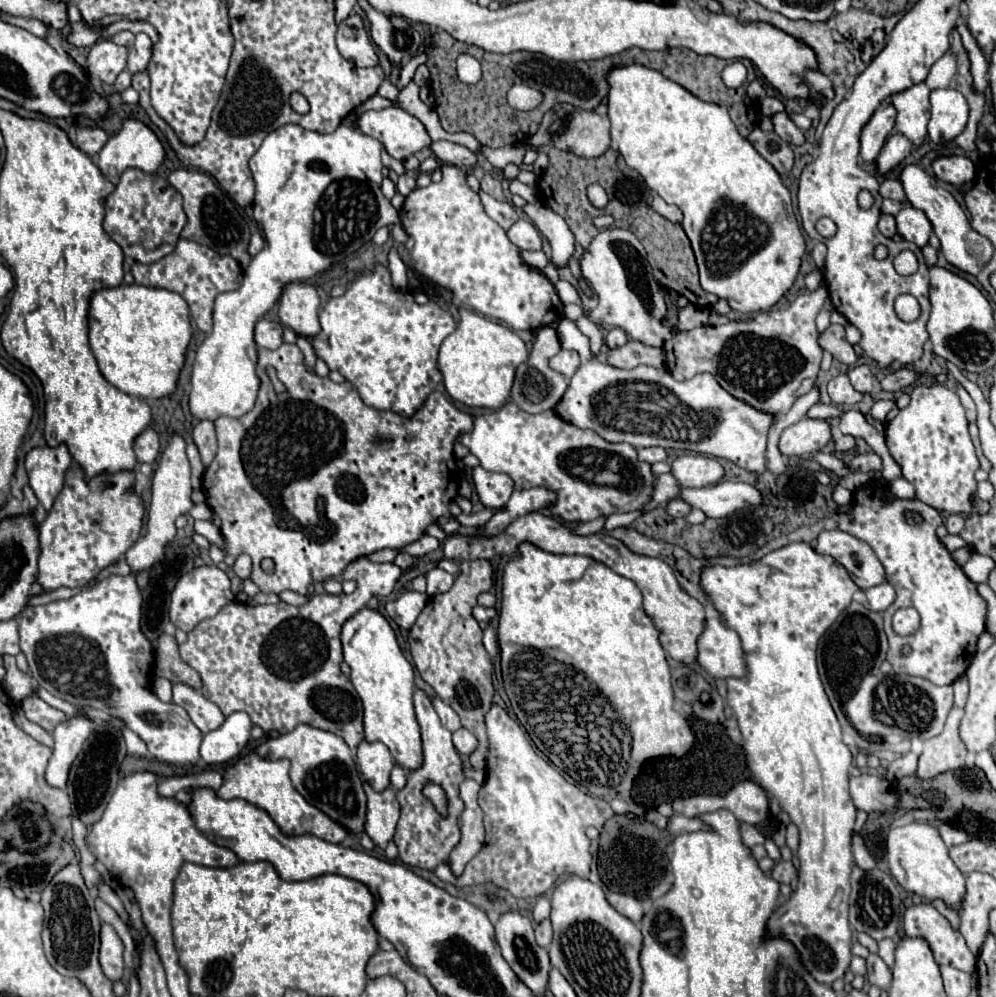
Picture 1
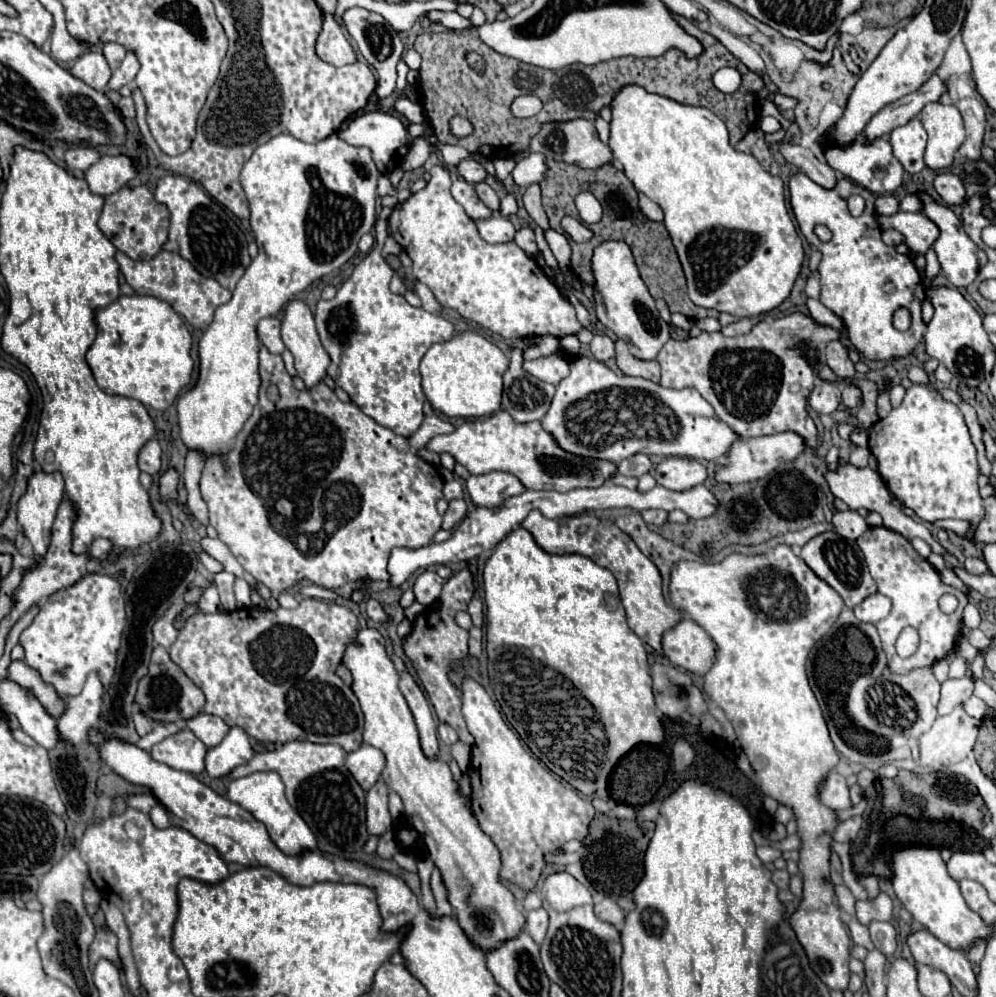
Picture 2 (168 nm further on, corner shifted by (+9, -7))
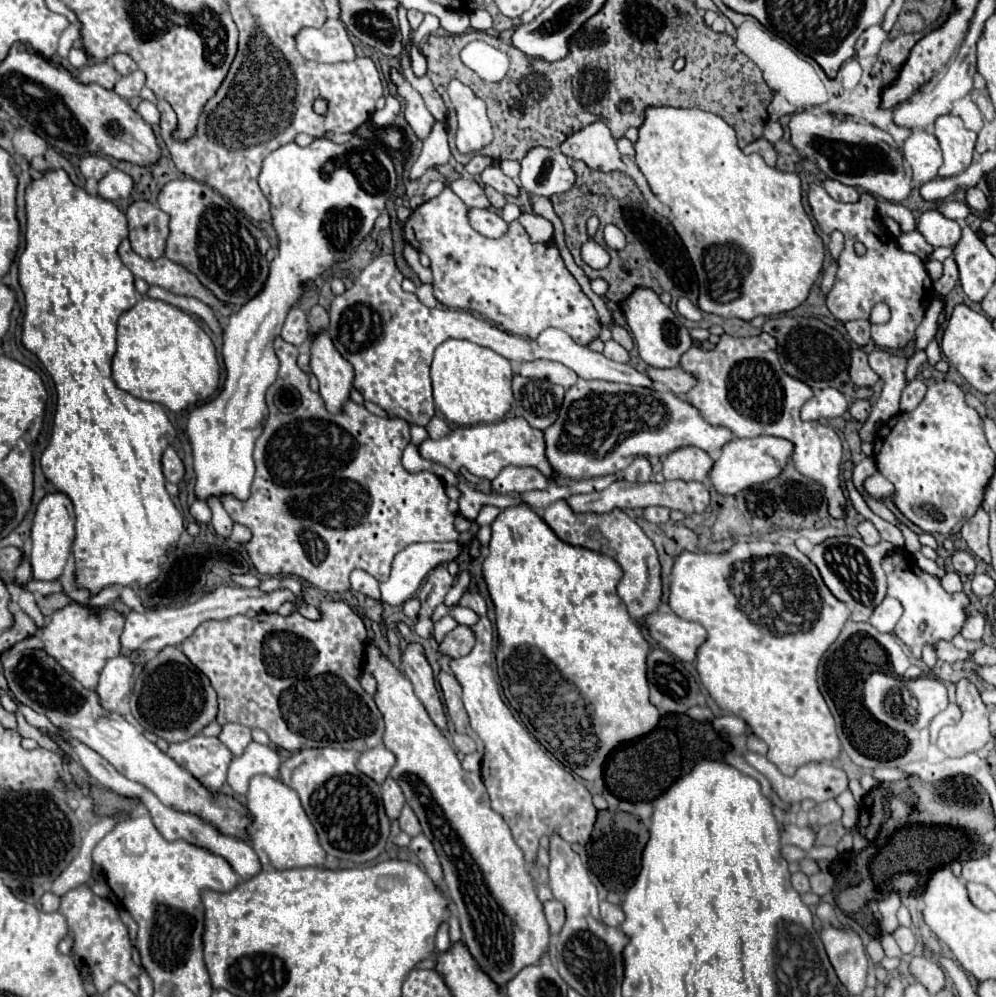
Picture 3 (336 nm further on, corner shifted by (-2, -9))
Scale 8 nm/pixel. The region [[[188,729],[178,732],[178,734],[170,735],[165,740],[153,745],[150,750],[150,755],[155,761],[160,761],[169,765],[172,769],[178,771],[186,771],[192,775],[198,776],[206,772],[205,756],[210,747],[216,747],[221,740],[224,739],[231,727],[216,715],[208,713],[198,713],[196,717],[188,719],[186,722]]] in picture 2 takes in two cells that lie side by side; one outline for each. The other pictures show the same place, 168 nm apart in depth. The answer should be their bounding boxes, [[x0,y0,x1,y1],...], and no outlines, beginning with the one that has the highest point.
[[186,711,231,748],[150,728,209,776]]

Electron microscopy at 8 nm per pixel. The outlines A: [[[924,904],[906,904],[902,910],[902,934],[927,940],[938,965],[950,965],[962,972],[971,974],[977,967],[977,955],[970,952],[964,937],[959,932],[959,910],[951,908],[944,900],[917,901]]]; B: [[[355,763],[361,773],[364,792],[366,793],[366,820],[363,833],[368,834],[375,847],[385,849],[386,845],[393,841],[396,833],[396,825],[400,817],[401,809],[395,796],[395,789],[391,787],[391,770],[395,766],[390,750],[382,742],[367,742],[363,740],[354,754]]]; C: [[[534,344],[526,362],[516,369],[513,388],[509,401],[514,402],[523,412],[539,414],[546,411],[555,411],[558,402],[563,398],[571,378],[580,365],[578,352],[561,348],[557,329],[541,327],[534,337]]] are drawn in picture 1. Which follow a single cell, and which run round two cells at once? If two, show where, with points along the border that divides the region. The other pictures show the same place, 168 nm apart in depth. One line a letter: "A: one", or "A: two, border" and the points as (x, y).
A: two, border (931, 901), (949, 924), (958, 931)
B: two, border (364, 782), (376, 791), (381, 791), (388, 786), (390, 787)
C: two, border (561, 348), (548, 363), (568, 379)

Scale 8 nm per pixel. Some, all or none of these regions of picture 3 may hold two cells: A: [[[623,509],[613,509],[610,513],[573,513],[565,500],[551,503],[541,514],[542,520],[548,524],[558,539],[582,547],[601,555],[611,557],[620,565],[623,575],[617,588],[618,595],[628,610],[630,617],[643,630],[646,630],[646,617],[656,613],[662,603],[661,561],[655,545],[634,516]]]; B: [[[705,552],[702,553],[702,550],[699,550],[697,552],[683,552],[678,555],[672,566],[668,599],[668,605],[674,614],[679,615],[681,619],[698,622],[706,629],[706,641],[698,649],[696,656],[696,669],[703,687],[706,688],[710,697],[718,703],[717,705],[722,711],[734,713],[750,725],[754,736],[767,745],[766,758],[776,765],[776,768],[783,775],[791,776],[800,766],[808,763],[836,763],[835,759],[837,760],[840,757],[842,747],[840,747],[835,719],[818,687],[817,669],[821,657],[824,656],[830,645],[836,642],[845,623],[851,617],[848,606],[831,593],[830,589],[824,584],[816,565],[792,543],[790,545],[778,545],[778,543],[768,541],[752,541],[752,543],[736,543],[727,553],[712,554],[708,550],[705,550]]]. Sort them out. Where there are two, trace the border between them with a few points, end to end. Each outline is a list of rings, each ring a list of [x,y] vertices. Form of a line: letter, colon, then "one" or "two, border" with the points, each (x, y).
A: one
B: one

